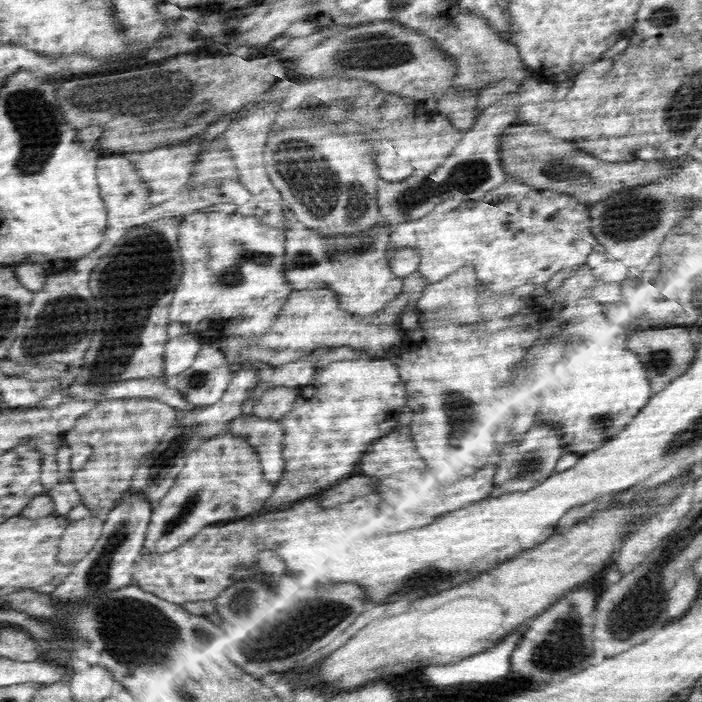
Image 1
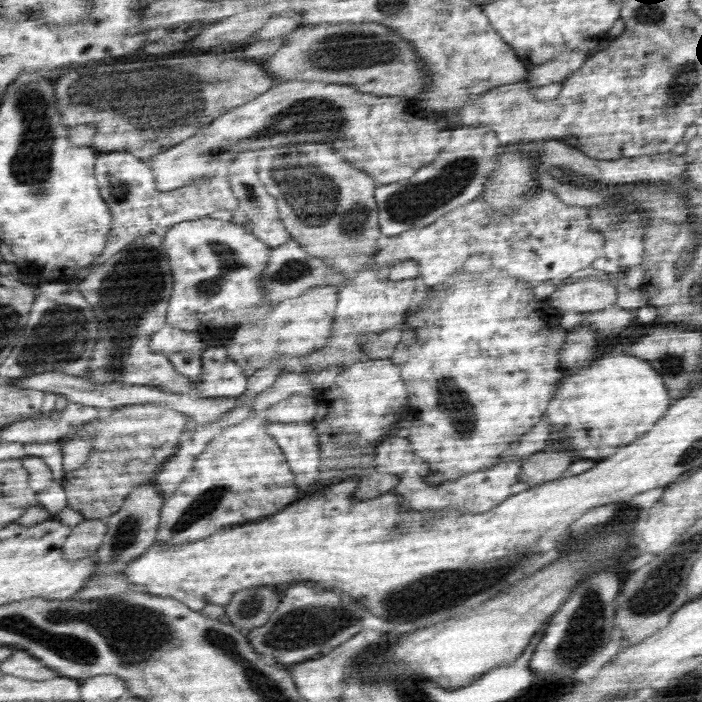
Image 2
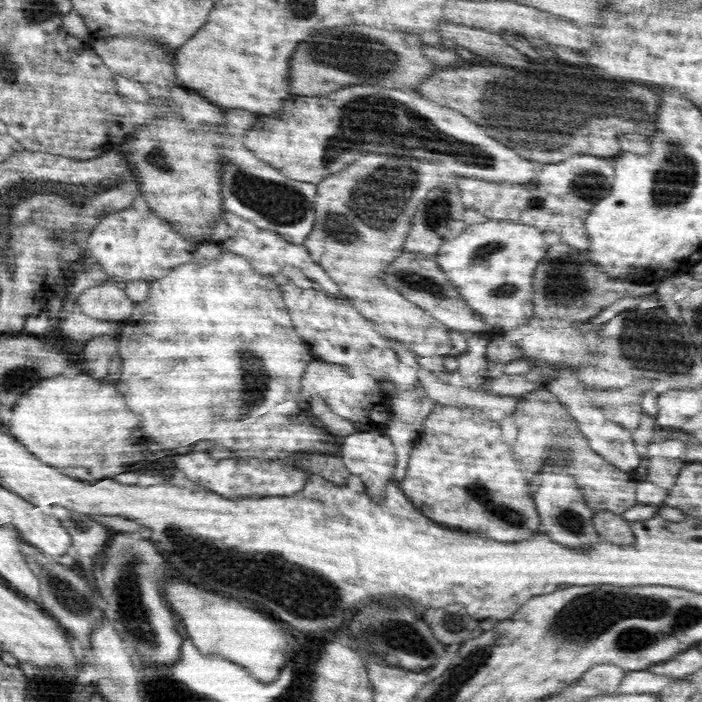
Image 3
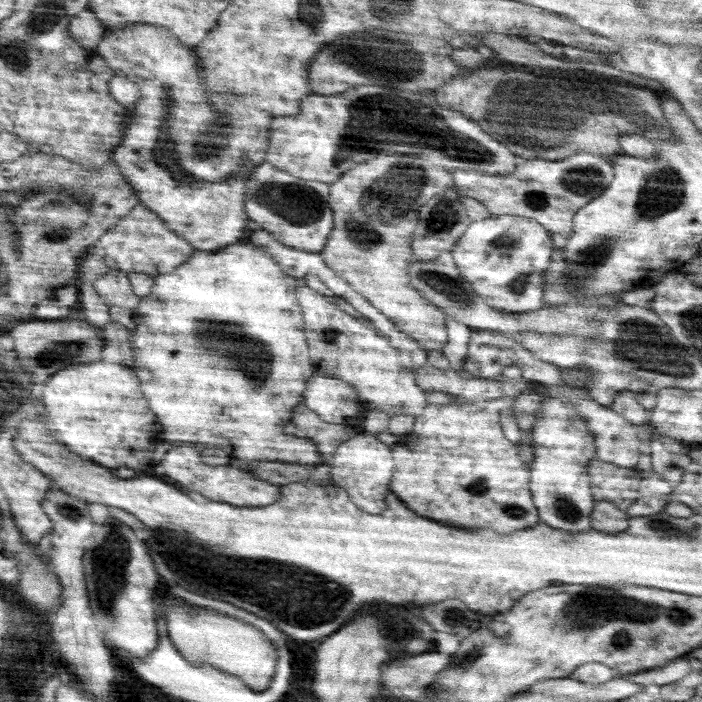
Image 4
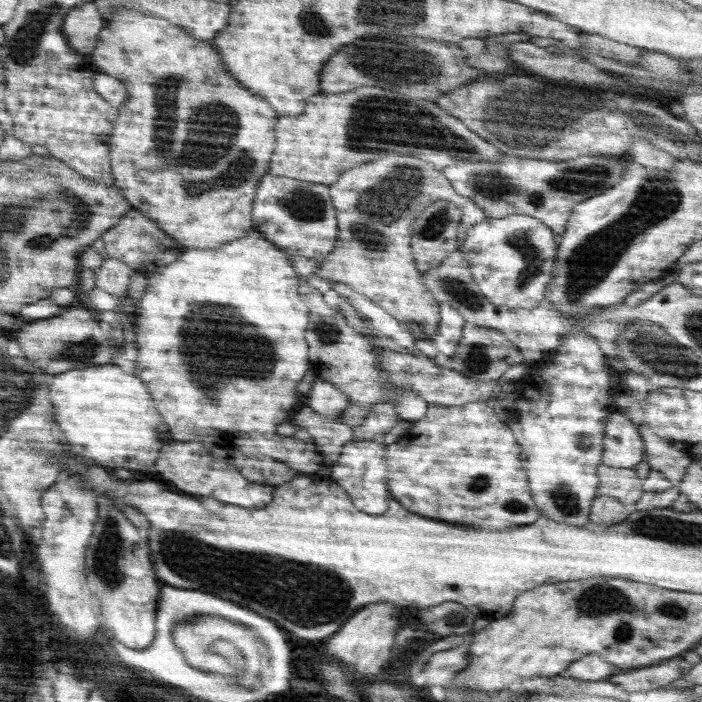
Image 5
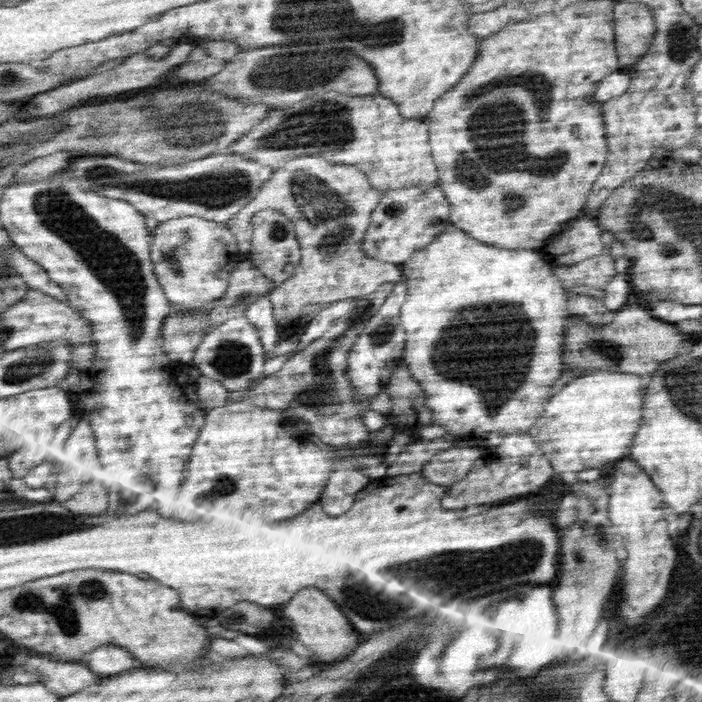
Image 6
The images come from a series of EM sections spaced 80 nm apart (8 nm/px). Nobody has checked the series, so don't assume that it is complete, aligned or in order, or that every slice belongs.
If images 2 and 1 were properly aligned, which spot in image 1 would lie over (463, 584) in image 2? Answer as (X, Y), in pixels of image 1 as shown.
(449, 571)

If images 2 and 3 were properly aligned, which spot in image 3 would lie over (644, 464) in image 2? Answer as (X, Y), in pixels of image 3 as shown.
(39, 485)

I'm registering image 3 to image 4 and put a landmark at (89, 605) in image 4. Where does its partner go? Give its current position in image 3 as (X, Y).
(113, 609)

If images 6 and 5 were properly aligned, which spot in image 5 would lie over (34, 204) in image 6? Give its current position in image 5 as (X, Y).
(673, 202)

